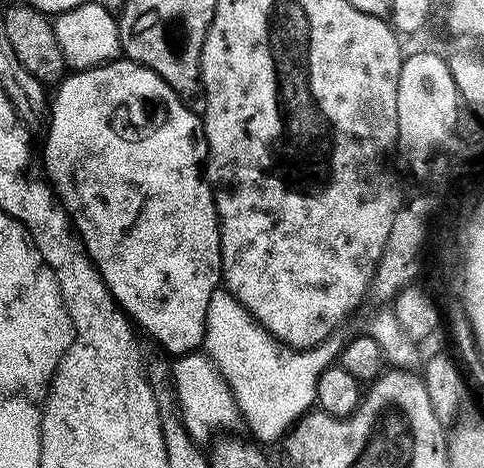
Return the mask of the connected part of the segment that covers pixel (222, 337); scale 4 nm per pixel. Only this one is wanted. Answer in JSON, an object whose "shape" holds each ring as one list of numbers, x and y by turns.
{"shape":[[220,288,213,292,209,300,203,346,207,357,229,384,242,421,245,426,247,422,251,429,250,437,256,443,275,442,279,437,280,441,291,426,316,405,315,389,321,372,336,365,344,346,359,333,381,344,384,359,392,367,413,371,420,369,421,358,419,362,419,354,415,351,417,342,401,328,394,309,377,310,367,319,358,318,343,322,328,338,321,340,321,344,309,350,296,350,274,338,230,289]]}

